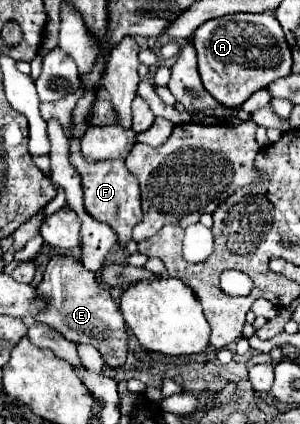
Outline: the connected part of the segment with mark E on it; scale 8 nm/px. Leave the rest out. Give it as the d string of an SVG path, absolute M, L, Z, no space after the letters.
M56 255L50 259L44 281L38 285L38 291L46 295L48 305L42 315L36 315L36 321L50 323L58 333L62 333L72 343L94 345L108 367L120 367L126 361L128 353L128 331L122 319L122 313L112 299L106 287L100 287L94 273L86 271L78 259L72 255Z

